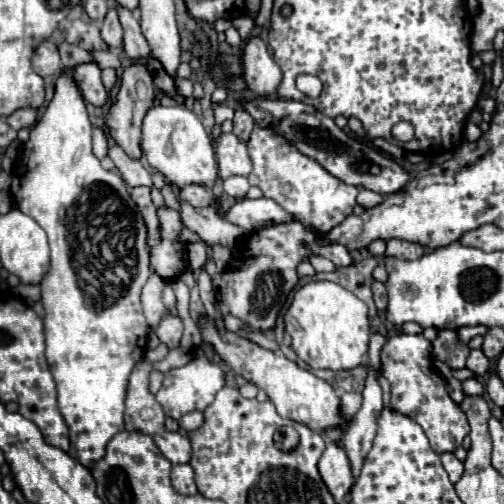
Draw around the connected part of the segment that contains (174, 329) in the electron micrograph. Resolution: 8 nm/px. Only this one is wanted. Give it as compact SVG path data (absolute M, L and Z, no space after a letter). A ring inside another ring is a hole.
M166 310L156 334L160 338L160 342L168 344L168 348L176 348L180 344L182 338L182 330L184 330L184 322L180 316L174 316L170 310Z

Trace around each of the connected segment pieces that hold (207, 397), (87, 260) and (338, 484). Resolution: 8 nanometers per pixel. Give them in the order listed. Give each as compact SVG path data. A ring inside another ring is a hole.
M196 348L194 356L190 358L190 362L186 366L172 368L170 372L164 374L164 382L162 382L162 388L156 394L156 400L164 408L164 414L168 418L178 420L178 418L182 418L188 412L206 410L212 404L216 392L222 390L224 386L226 386L226 378L224 378L222 368L216 366L214 362L210 362L206 358L206 354L200 348Z
M64 70L64 74L58 78L56 82L56 94L52 98L52 102L48 104L44 116L30 128L30 140L22 146L22 156L12 172L12 186L10 192L14 196L16 206L28 214L30 218L34 218L44 232L48 234L48 244L50 244L50 270L44 276L44 280L40 282L42 288L42 304L44 304L44 328L46 328L46 360L50 366L50 372L56 380L56 388L58 388L58 406L60 412L64 416L64 422L68 424L70 430L70 448L72 448L72 456L86 468L92 468L106 450L106 444L112 440L114 434L118 434L120 430L124 430L124 400L126 400L126 392L128 392L128 378L132 368L136 366L136 362L140 362L144 358L146 352L146 336L148 336L148 324L140 306L140 290L146 284L146 280L150 278L150 258L148 258L148 230L144 224L142 214L138 212L136 202L130 198L128 186L122 180L122 176L118 172L112 170L104 170L100 160L92 154L92 124L88 120L88 112L86 112L86 104L82 100L82 94L76 86L76 82L72 80L72 72Z
M328 442L324 454L318 462L318 470L320 470L324 484L328 486L330 494L336 498L336 502L342 502L354 484L352 466L350 466L350 460L348 460L344 448L336 442Z

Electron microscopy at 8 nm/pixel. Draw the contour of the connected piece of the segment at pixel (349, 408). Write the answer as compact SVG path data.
M348 392L342 396L342 406L344 406L344 416L350 420L362 406L362 394L358 392Z

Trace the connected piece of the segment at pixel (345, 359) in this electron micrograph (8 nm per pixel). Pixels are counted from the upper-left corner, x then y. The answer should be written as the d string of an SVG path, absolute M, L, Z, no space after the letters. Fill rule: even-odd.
M308 282L294 294L290 308L284 314L286 334L292 338L292 348L312 370L352 370L360 366L368 350L370 324L368 308L350 290L334 282Z

